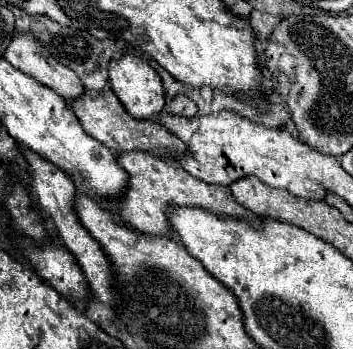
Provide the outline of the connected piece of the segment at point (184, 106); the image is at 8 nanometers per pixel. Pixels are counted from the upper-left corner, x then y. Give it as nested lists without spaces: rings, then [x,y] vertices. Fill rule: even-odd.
[[[176,95],[172,99],[172,103],[168,105],[168,111],[170,113],[176,113],[176,115],[182,115],[182,117],[192,117],[198,113],[198,107],[192,99],[188,99],[186,95]]]

